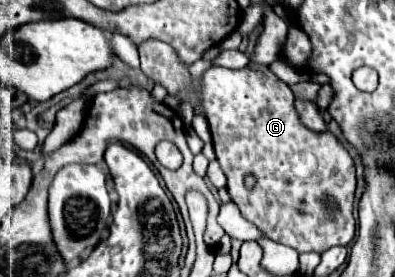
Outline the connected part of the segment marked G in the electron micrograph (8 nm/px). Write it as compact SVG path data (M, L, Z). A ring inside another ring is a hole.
M248 64L240 70L230 70L230 68L222 68L222 66L210 66L206 72L204 72L204 82L202 82L202 106L204 106L204 112L206 112L206 118L208 118L208 124L210 124L210 132L212 132L212 142L214 142L214 150L216 150L216 160L220 162L226 178L228 178L228 184L226 184L226 190L230 194L230 200L238 206L242 218L246 218L248 222L252 222L266 238L274 240L274 242L280 242L280 244L286 244L290 248L294 248L298 254L302 252L324 252L332 246L346 246L352 238L354 238L354 218L352 218L352 202L354 202L354 188L356 188L356 174L354 174L354 164L352 164L352 158L350 154L346 152L346 148L330 134L330 132L322 132L322 134L316 134L316 132L310 132L306 130L306 126L302 126L296 110L294 110L294 96L292 96L292 90L288 88L288 84L284 84L280 78L276 78L268 66L262 66L262 64ZM246 174L252 174L258 184L254 190L248 190L242 182L244 182L244 176Z

